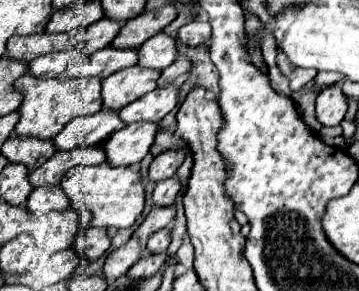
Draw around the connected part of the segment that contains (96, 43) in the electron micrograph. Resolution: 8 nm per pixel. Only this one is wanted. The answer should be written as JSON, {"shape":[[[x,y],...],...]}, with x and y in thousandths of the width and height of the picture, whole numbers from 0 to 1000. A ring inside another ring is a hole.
{"shape":[[[284,58],[262,86],[223,100],[223,113],[212,120],[212,155],[234,148],[234,175],[245,189],[256,189],[256,182],[301,162],[312,148],[312,134],[334,113],[334,100],[340,100],[334,72],[306,72],[301,58]],[[234,113],[240,113],[240,141],[234,141]]]}

